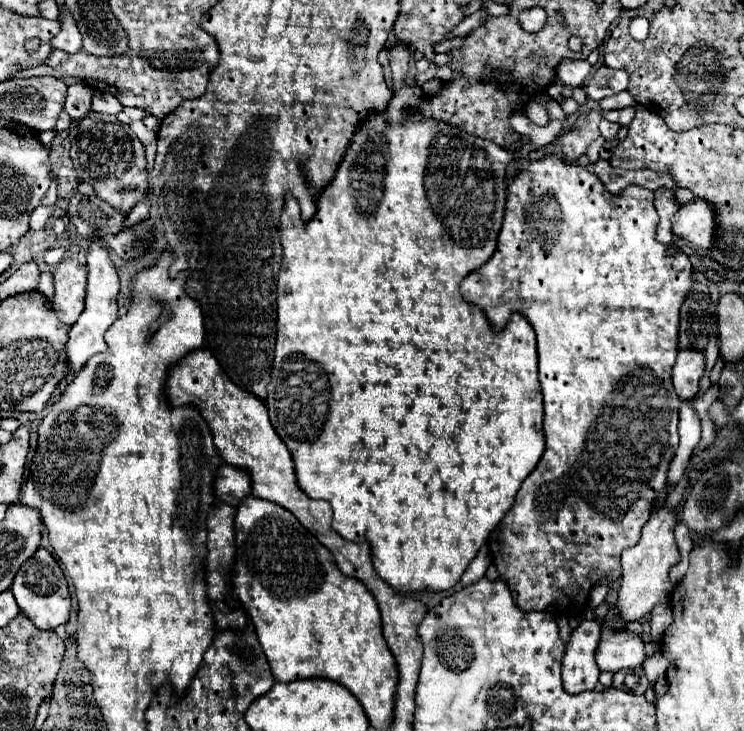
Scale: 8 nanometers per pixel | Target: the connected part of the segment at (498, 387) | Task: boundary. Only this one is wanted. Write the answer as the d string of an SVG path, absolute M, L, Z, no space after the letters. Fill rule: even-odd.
M397 45L391 49L391 71L393 71L393 99L389 101L389 107L387 111L371 111L367 113L367 117L357 125L355 129L355 137L353 141L349 143L347 151L345 151L345 157L341 159L337 171L335 171L335 177L329 181L329 185L325 185L325 189L319 193L317 201L315 201L315 207L317 207L317 213L313 215L311 221L301 221L301 209L299 209L299 203L295 197L285 197L285 207L283 207L283 213L281 213L281 245L283 245L283 269L281 269L281 275L279 275L279 283L277 283L277 336L275 345L275 359L273 359L273 371L271 371L271 381L267 385L267 399L265 399L265 405L267 405L267 411L269 411L269 419L277 431L277 435L283 439L283 443L289 447L293 459L295 459L295 473L297 473L297 479L299 479L299 487L313 499L327 499L333 507L333 529L345 537L347 541L369 541L371 543L371 549L373 549L373 567L375 571L381 575L381 579L385 579L393 589L397 591L419 591L419 589L433 589L433 591L445 591L445 589L451 589L463 575L463 571L467 569L467 565L471 563L471 559L475 557L475 553L481 549L481 545L487 541L489 533L495 529L495 525L503 519L503 515L509 511L509 507L513 505L513 499L515 499L515 493L521 485L521 481L535 469L537 461L541 459L543 455L543 449L545 449L545 437L543 437L543 395L541 395L541 387L539 387L539 377L537 377L537 339L535 339L535 331L531 327L531 323L521 315L521 313L515 313L509 323L499 331L493 329L491 321L485 317L485 311L475 305L475 303L469 303L461 297L459 293L459 283L461 279L469 273L469 271L475 271L481 263L485 263L485 259L489 259L489 255L493 253L493 247L495 247L495 241L497 241L497 231L501 229L501 219L503 219L503 209L505 209L505 189L507 189L507 183L505 183L505 169L507 169L507 163L511 161L511 155L499 147L497 143L489 141L489 139L481 139L477 135L469 135L465 131L461 131L459 127L451 127L449 123L445 121L439 121L439 119L425 119L417 107L419 103L425 99L423 91L417 89L417 87L409 87L405 83L405 77L407 77L407 63L409 63L409 49ZM291 355L303 355L307 357L309 361L315 361L319 363L319 371L299 371L299 369L307 369L307 367L295 367L297 371L291 371Z

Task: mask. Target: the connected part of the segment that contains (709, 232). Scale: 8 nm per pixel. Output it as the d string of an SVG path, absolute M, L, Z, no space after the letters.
M697 199L683 205L673 217L673 233L703 251L713 249L717 239L717 211L713 203L707 199Z

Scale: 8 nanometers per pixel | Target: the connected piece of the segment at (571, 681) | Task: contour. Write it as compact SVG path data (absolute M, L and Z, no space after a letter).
M581 621L579 627L571 631L561 662L562 683L567 693L583 693L583 691L595 689L601 673L595 663L595 651L597 651L599 639L601 639L601 625L597 621Z

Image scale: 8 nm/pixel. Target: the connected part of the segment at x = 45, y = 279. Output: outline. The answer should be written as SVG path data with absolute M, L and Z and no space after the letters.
M43 271L41 273L41 281L39 281L39 287L37 287L45 297L53 297L53 273L51 271Z

